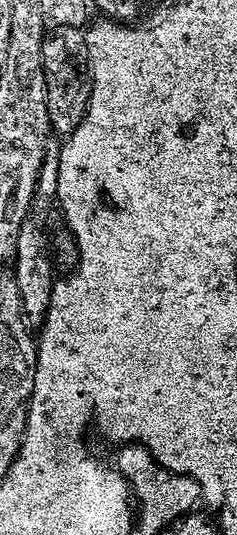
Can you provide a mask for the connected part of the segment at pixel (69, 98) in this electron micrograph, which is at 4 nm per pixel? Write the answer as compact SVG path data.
M77 27L54 28L43 41L45 93L51 130L56 136L66 137L81 125L91 96L91 66L89 49L83 31Z

